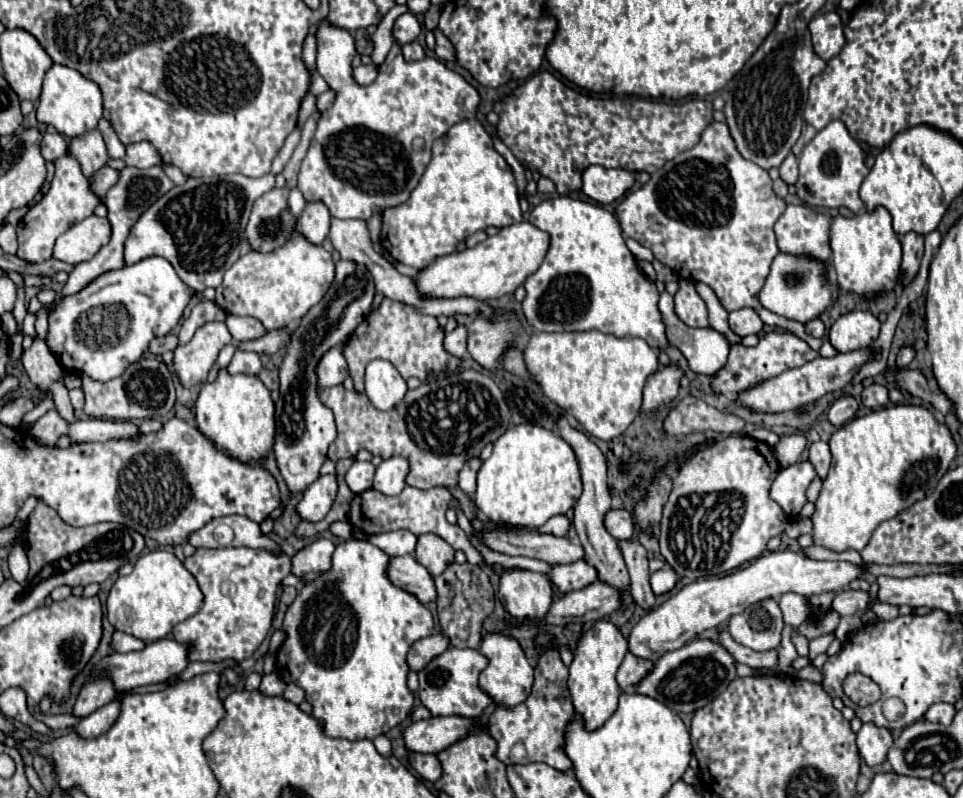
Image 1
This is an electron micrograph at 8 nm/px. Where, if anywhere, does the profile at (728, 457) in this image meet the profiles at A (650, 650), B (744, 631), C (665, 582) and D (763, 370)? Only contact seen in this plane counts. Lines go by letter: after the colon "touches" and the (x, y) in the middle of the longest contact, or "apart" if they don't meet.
A: touches (704, 577)
B: apart
C: touches (672, 569)
D: apart

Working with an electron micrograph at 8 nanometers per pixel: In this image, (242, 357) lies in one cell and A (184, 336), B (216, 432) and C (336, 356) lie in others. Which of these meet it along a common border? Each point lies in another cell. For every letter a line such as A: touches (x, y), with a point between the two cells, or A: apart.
A: apart
B: touches (240, 373)
C: apart

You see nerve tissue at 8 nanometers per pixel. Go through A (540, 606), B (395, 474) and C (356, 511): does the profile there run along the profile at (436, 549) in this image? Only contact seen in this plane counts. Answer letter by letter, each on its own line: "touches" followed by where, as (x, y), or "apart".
A: apart
B: apart
C: touches (440, 538)

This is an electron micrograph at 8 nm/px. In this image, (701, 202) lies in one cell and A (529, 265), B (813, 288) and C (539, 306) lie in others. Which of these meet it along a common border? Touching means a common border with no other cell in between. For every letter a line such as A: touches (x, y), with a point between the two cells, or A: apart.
A: apart
B: touches (765, 280)
C: touches (620, 226)

